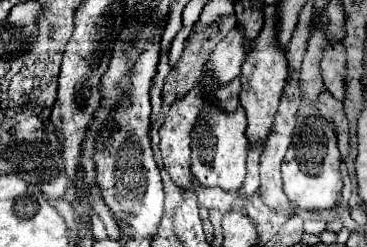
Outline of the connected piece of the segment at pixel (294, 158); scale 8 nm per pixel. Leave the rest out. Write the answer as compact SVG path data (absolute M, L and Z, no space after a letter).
M308 117L308 121L300 127L294 139L296 141L286 151L286 161L282 163L282 179L284 193L292 203L302 209L330 209L338 203L342 191L342 175L340 175L340 153L336 147L336 129L330 121L322 117Z

